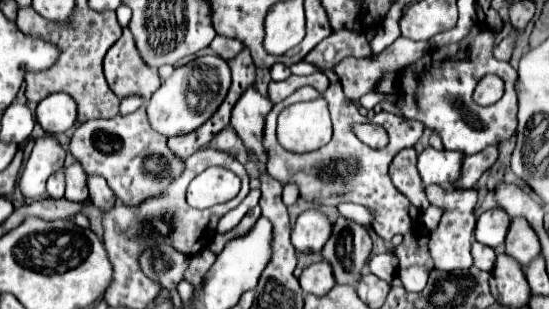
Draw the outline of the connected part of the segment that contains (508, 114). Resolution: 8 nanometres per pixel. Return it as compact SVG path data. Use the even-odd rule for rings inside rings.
M476 26L476 46L466 38L460 44L450 44L438 50L430 50L428 56L436 60L430 68L422 70L416 80L410 76L402 76L400 94L404 102L400 104L400 112L404 118L420 120L428 128L440 134L446 150L460 150L464 154L476 154L484 150L488 144L500 144L508 140L516 132L516 70L508 62L500 62L492 56L494 36L484 28ZM484 74L496 74L504 80L504 96L492 106L478 106L472 100L472 92Z

